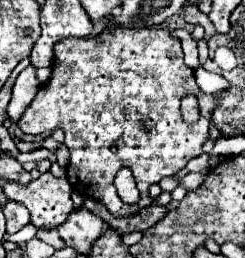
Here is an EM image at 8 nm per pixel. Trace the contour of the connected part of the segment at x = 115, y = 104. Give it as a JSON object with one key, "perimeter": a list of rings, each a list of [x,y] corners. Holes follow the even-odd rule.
{"perimeter":[[[162,26],[140,30],[118,28],[116,32],[106,30],[100,40],[70,38],[58,42],[54,48],[52,78],[38,90],[34,102],[20,118],[18,126],[24,134],[32,136],[60,128],[66,136],[66,146],[70,150],[66,178],[70,180],[72,188],[82,196],[100,200],[114,216],[132,216],[154,202],[148,194],[148,188],[152,184],[158,184],[166,176],[176,176],[188,164],[188,160],[202,154],[202,144],[208,140],[208,126],[214,108],[216,98],[198,88],[194,80],[194,70],[184,64],[182,46],[180,42],[174,42],[170,30]],[[188,92],[198,98],[200,120],[196,124],[184,124],[182,120],[180,100]],[[120,168],[130,168],[136,178],[140,190],[140,202],[136,206],[124,204],[116,194],[114,178]]]}

